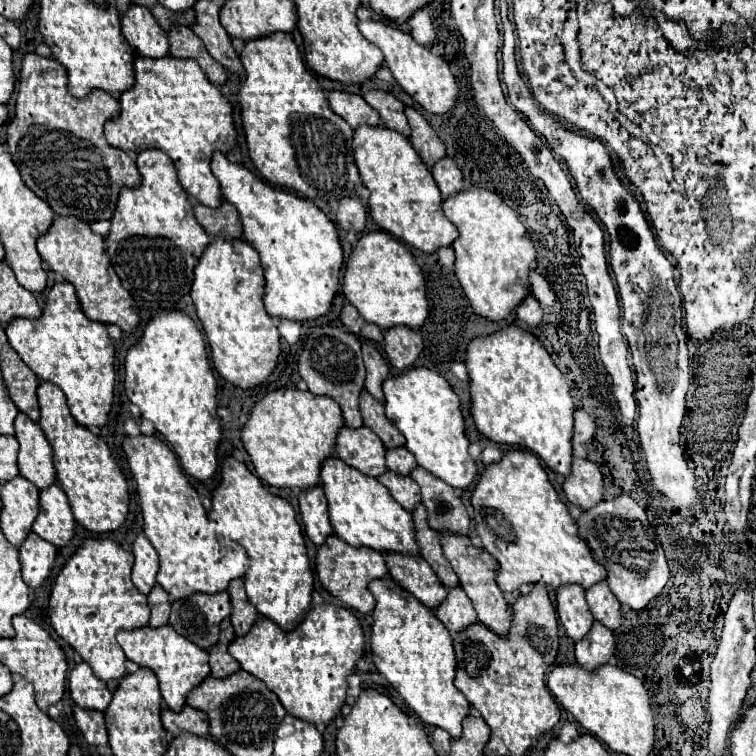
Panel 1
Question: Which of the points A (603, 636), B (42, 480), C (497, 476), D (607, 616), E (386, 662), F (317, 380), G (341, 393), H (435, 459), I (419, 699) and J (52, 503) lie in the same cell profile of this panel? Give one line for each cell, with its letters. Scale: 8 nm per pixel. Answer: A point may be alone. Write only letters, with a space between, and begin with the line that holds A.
A
B
C
D
E I
F G
H
J

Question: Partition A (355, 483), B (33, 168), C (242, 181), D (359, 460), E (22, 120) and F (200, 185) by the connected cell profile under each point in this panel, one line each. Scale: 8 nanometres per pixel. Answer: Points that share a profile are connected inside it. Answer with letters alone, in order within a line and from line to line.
A
B E
C
D
F

